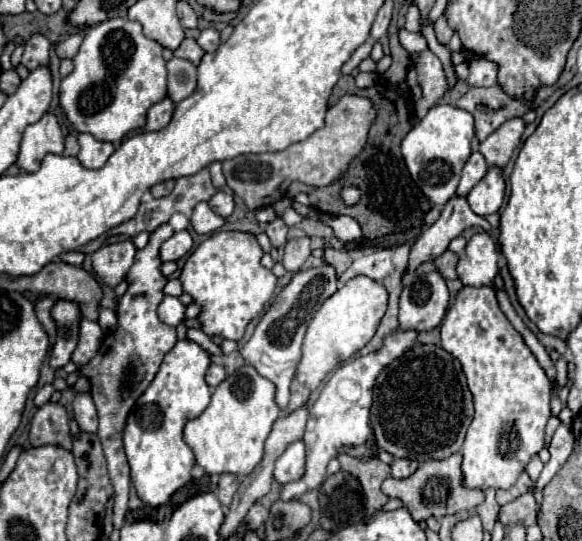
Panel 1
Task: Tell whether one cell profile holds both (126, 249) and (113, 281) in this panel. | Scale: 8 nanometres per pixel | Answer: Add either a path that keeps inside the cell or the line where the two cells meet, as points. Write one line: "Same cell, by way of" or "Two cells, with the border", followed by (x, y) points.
Same cell, by way of (123, 263)

